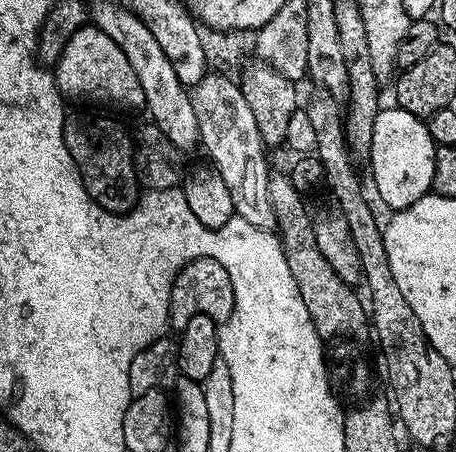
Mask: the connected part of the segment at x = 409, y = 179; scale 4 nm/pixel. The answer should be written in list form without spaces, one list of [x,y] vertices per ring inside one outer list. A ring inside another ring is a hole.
[[[397,105],[379,110],[372,129],[372,145],[368,162],[374,174],[374,187],[378,195],[390,206],[391,212],[403,211],[408,205],[431,194],[434,186],[434,148],[436,142],[427,124],[419,116],[403,111]]]

